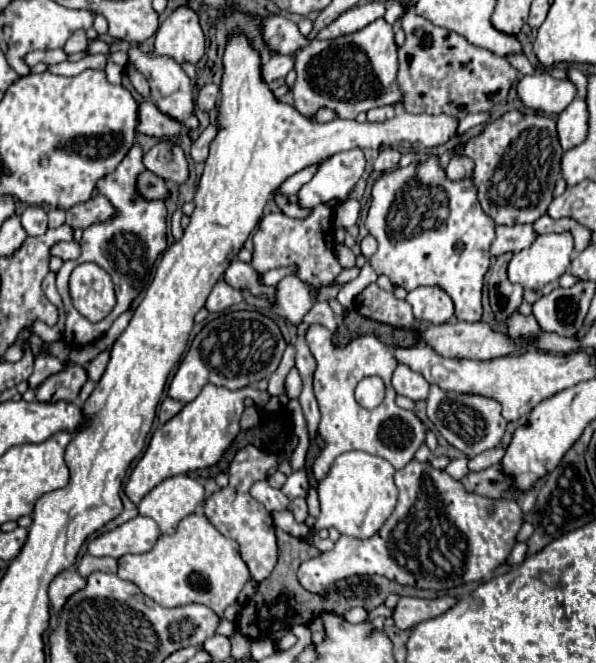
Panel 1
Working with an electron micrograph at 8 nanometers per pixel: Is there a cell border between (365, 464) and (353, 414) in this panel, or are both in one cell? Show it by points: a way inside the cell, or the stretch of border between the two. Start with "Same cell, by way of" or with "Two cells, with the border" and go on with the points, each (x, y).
Two cells, with the border (318, 480), (326, 476), (327, 470), (342, 453), (355, 450), (365, 451), (370, 453), (370, 455), (382, 457), (382, 459), (389, 461), (397, 470)

